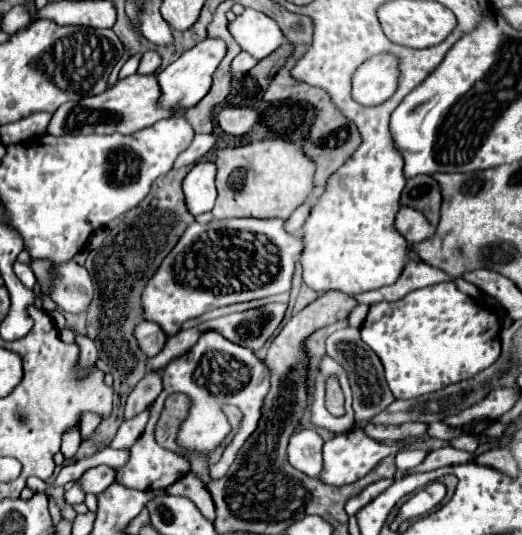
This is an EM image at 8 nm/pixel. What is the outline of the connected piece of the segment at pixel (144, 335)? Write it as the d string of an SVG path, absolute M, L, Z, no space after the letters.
M143 321L141 325L137 325L137 333L135 333L141 349L147 353L147 357L155 357L167 343L167 335L165 331L151 321Z

